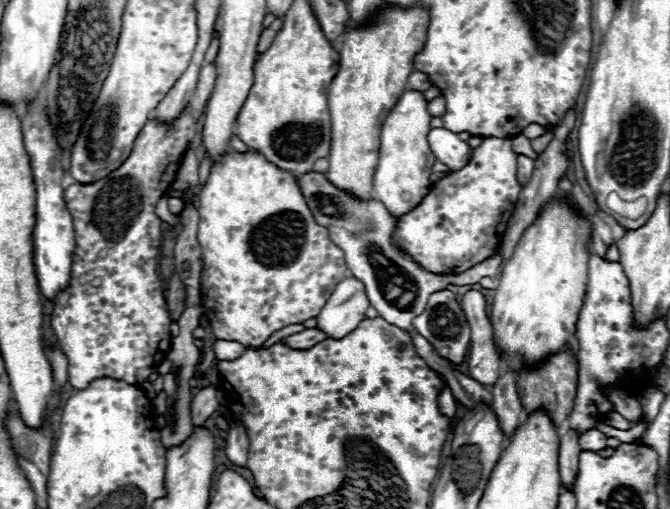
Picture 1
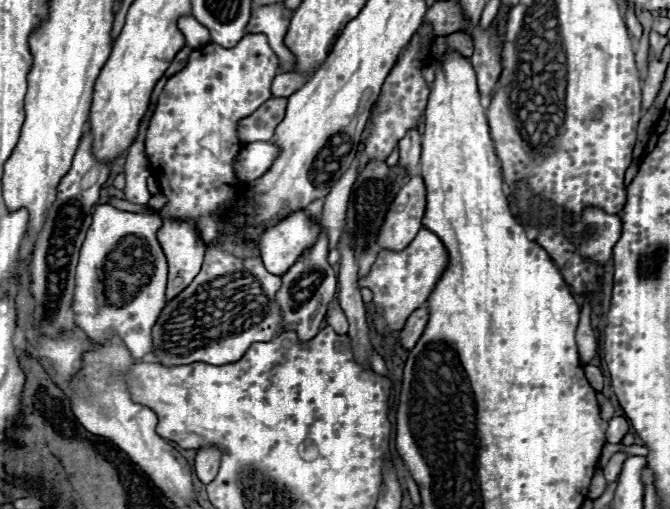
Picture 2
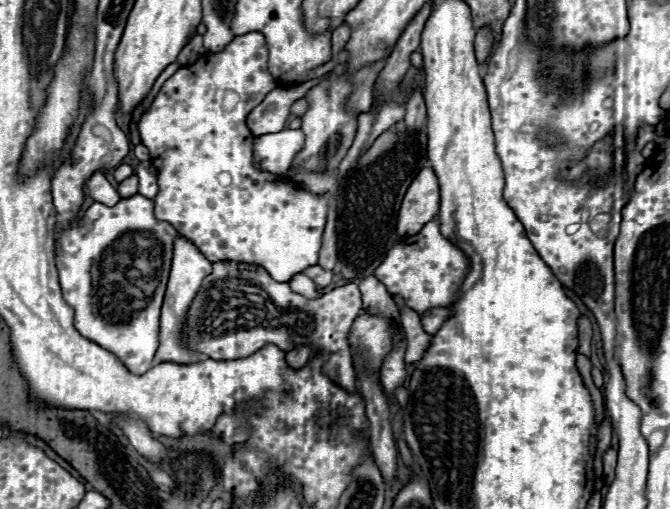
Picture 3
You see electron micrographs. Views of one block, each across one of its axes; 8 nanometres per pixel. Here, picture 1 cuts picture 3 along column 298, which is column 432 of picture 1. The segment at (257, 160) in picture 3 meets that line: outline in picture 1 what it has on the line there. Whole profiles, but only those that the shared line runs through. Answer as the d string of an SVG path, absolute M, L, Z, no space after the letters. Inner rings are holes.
M434 128L428 134L430 150L434 152L436 160L444 162L450 170L460 170L470 162L472 148L466 140L460 140L458 134L446 128Z

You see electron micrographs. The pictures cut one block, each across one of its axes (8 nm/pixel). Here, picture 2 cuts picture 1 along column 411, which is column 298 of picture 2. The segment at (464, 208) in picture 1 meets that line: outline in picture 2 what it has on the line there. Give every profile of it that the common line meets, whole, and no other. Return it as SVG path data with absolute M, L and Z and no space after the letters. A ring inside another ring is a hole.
M304 210L290 214L276 226L266 228L256 240L264 266L268 272L282 276L296 258L308 250L318 238L318 224L312 222Z

